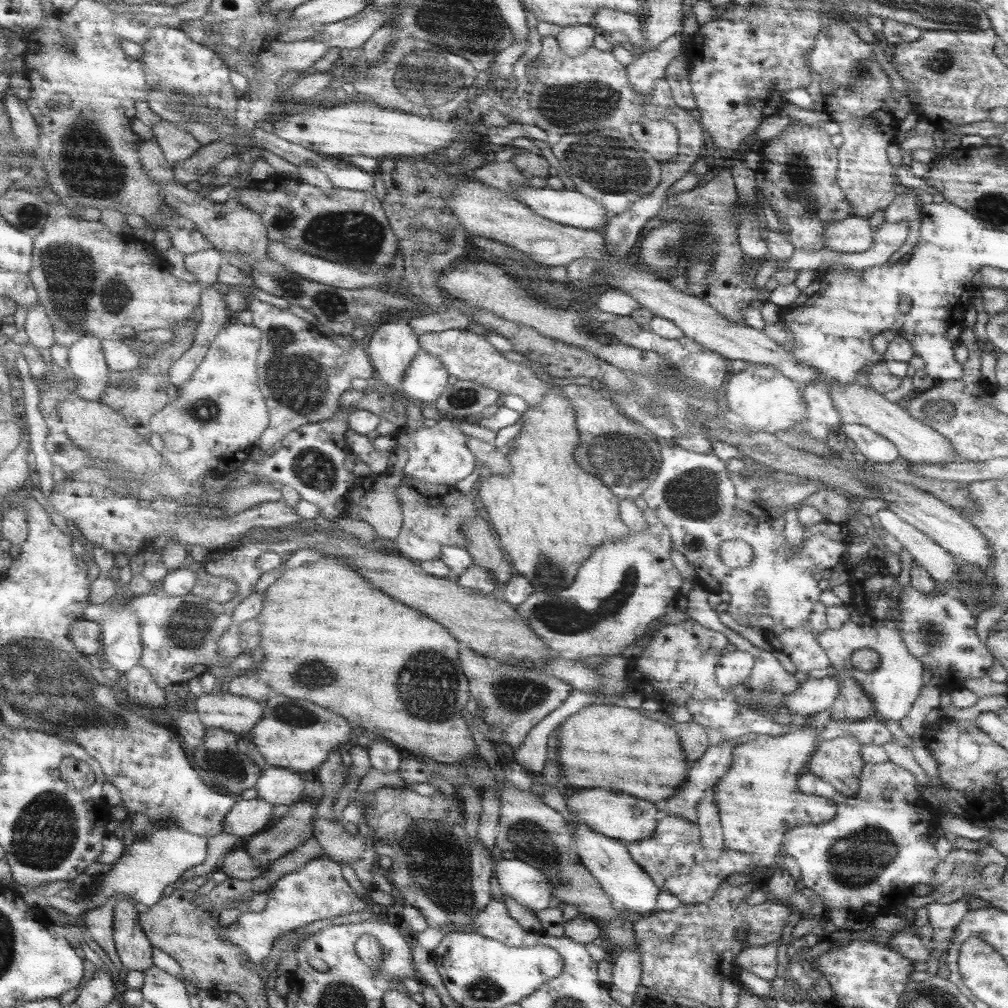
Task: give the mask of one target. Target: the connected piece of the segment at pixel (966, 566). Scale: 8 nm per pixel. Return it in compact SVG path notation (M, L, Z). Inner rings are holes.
M955 558L955 562L959 564L957 580L943 584L941 588L937 588L937 592L945 592L961 600L973 612L973 616L975 612L993 608L999 602L999 600L993 600L999 588L995 584L995 578L989 566L975 566L961 558Z

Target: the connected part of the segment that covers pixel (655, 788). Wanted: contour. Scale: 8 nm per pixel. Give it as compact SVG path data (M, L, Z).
M591 704L577 714L569 716L561 728L559 728L559 762L561 772L569 778L571 786L579 788L607 788L613 792L627 792L631 796L639 796L643 800L649 800L653 804L663 804L665 800L679 794L683 784L687 782L689 774L689 760L685 754L685 748L681 746L681 740L677 732L671 726L665 726L657 720L651 720L643 716L637 710L623 708L623 704Z

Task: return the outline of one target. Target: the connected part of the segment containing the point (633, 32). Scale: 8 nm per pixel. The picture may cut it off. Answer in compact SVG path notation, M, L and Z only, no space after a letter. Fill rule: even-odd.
M601 8L591 26L603 30L605 36L609 32L623 32L625 36L631 38L631 44L641 44L645 40L643 20L641 20L641 16L635 16L635 14L627 14L627 12L619 12L619 10L611 10L611 8Z

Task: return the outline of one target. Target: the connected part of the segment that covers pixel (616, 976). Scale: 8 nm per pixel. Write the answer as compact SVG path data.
M629 952L623 956L617 956L613 968L613 982L611 986L615 990L621 990L625 994L635 994L639 986L643 986L643 956Z

